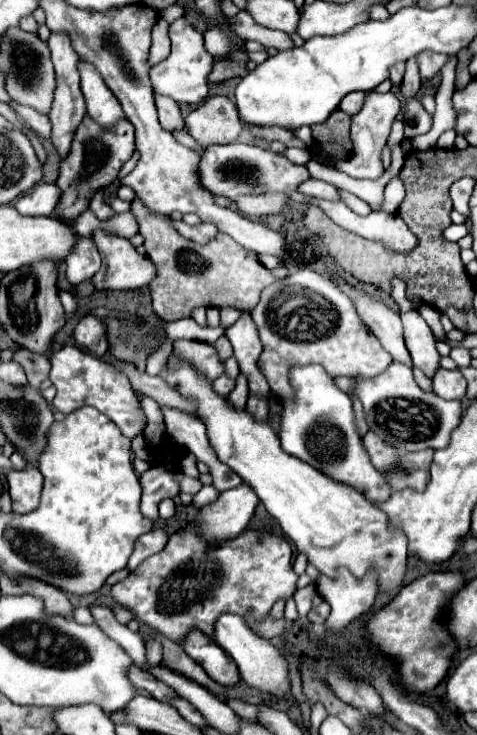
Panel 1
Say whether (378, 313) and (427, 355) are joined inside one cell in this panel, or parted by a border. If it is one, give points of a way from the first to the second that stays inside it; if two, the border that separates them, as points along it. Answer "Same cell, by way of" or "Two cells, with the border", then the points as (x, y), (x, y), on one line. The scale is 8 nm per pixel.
Two cells, with the border (399, 313), (403, 325), (404, 343), (406, 344), (408, 351), (410, 352), (410, 357), (413, 365)

